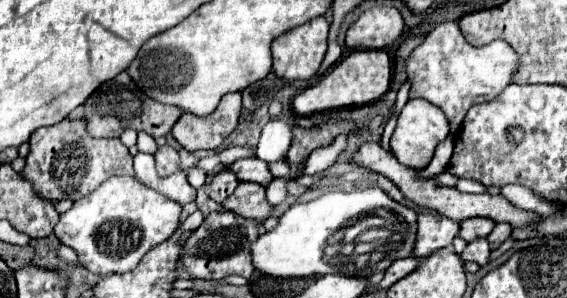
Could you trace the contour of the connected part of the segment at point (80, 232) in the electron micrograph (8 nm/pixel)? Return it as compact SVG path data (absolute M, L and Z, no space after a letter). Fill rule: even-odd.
M112 176L92 194L74 202L54 228L58 240L76 250L80 264L94 274L128 272L136 268L148 248L168 240L180 226L182 206L168 196L146 188L132 176Z

